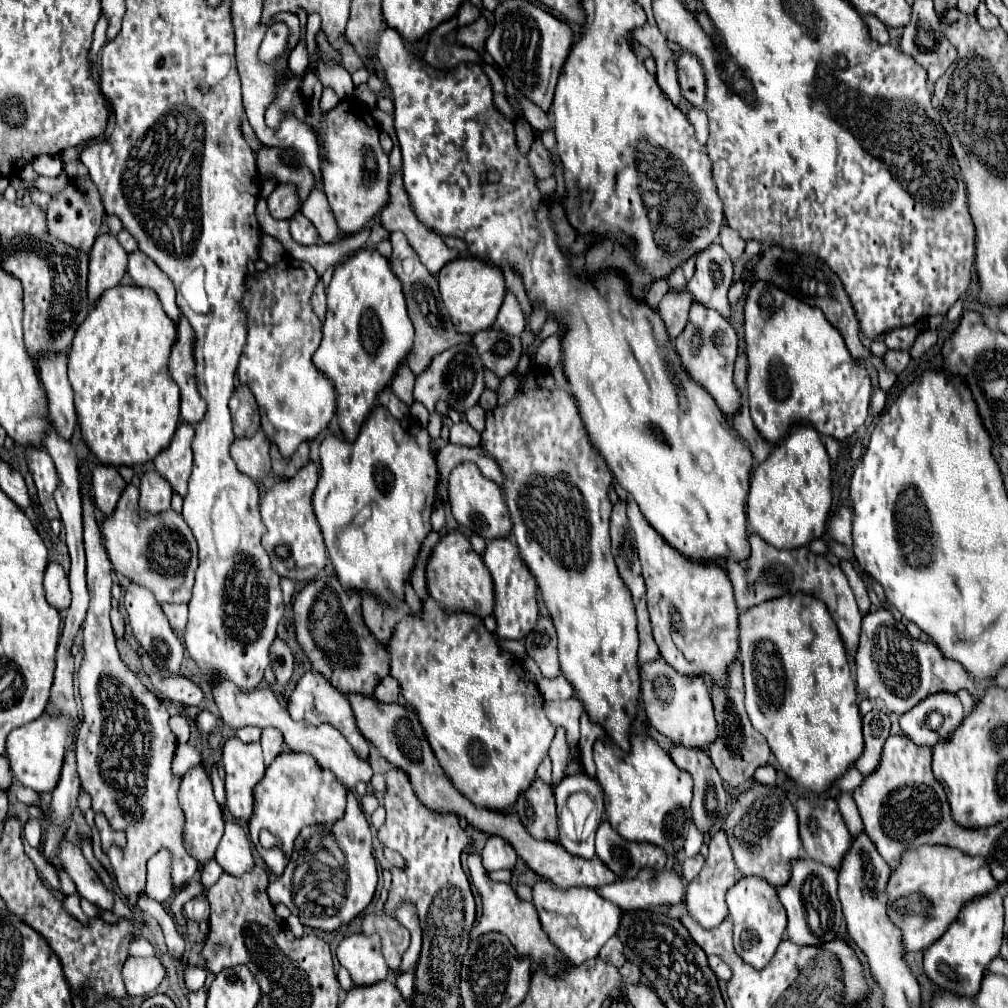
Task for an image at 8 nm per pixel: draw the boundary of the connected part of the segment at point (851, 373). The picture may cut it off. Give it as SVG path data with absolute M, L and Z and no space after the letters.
M758 281L746 297L744 315L750 415L760 435L770 443L780 443L792 425L808 423L822 435L830 435L838 441L852 437L870 415L870 377L868 369L850 357L842 335L824 319L824 313L816 307L808 307L784 289L780 291L780 287L772 283Z

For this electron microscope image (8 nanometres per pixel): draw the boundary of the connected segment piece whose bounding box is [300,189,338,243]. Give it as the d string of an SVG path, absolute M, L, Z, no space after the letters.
M314 189L310 193L310 197L304 201L300 211L314 223L314 227L318 229L322 241L332 243L334 239L338 239L338 227L334 223L334 215L330 211L328 199L326 199L326 195L322 191Z

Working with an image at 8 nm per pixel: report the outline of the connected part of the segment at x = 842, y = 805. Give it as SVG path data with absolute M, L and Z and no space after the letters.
M840 793L836 797L836 803L838 803L838 809L840 809L840 813L842 813L842 817L844 817L844 821L846 821L848 829L850 829L850 833L852 833L852 837L856 837L862 831L862 821L860 821L856 803L852 801L850 795L844 795L844 793Z

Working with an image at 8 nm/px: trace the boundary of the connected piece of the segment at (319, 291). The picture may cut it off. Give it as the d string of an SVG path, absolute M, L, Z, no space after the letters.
M318 281L316 291L312 295L312 309L318 315L318 319L324 321L324 315L326 315L326 289L324 289L322 281Z

